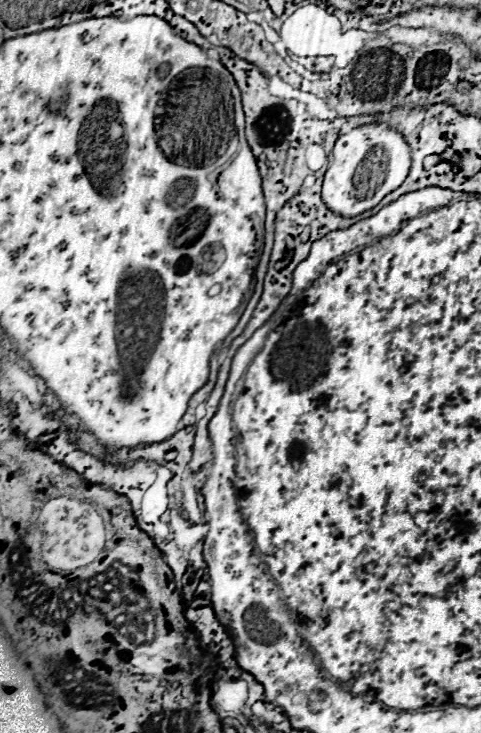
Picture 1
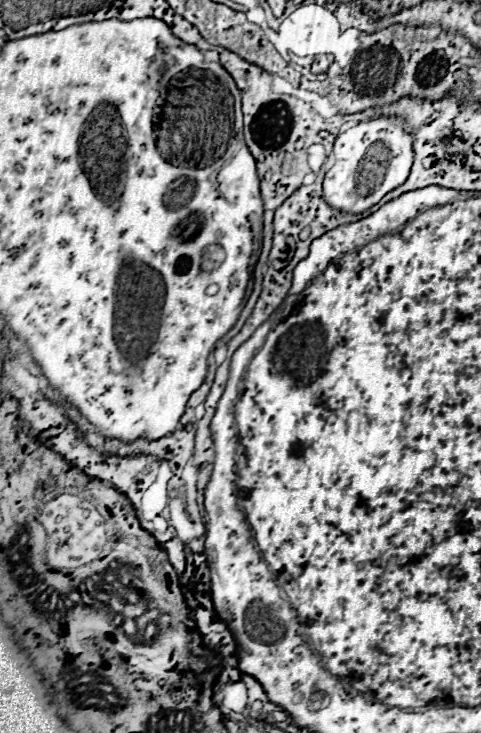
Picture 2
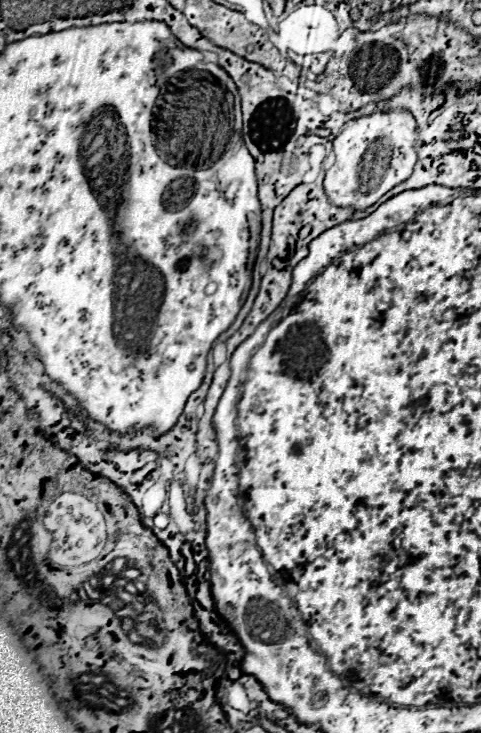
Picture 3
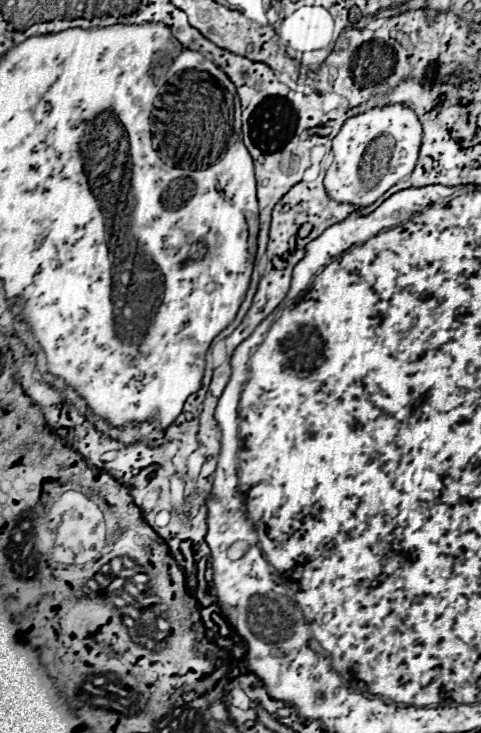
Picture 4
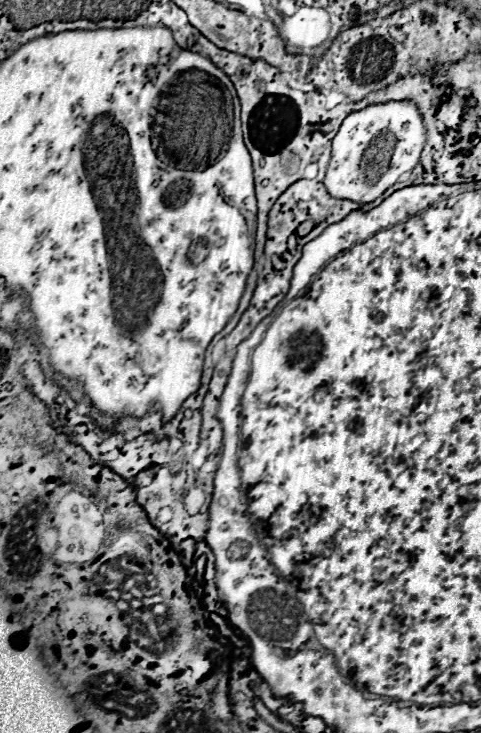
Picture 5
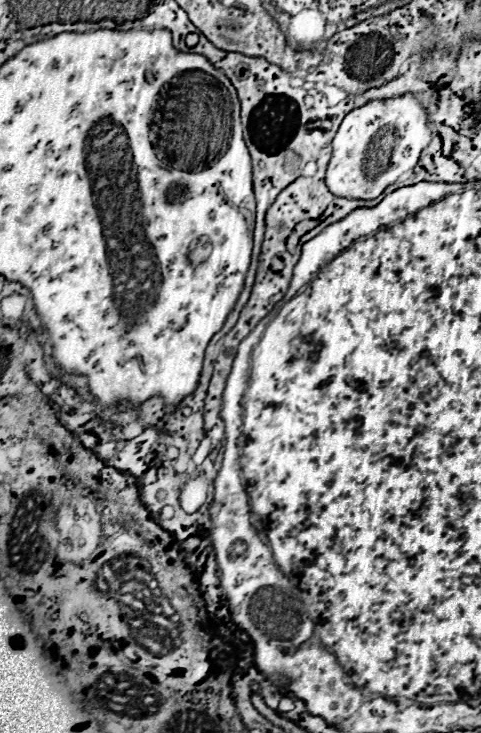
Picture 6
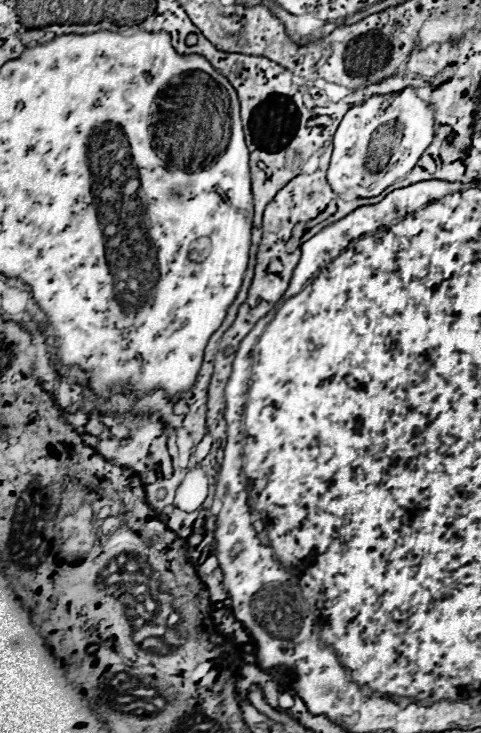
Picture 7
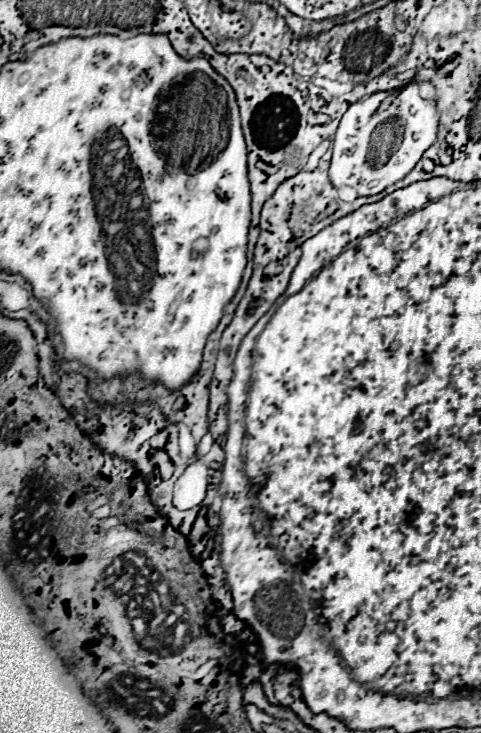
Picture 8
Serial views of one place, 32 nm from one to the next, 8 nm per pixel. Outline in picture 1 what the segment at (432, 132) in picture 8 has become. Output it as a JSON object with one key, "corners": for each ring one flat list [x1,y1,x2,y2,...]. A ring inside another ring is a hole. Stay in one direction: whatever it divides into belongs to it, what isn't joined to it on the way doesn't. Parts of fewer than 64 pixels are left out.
{"corners":[[368,124,340,136,334,144,334,162,324,174,322,200,332,212,344,218,354,218,374,208,386,194,398,188,408,176,410,148,402,134,386,128,386,124]]}

